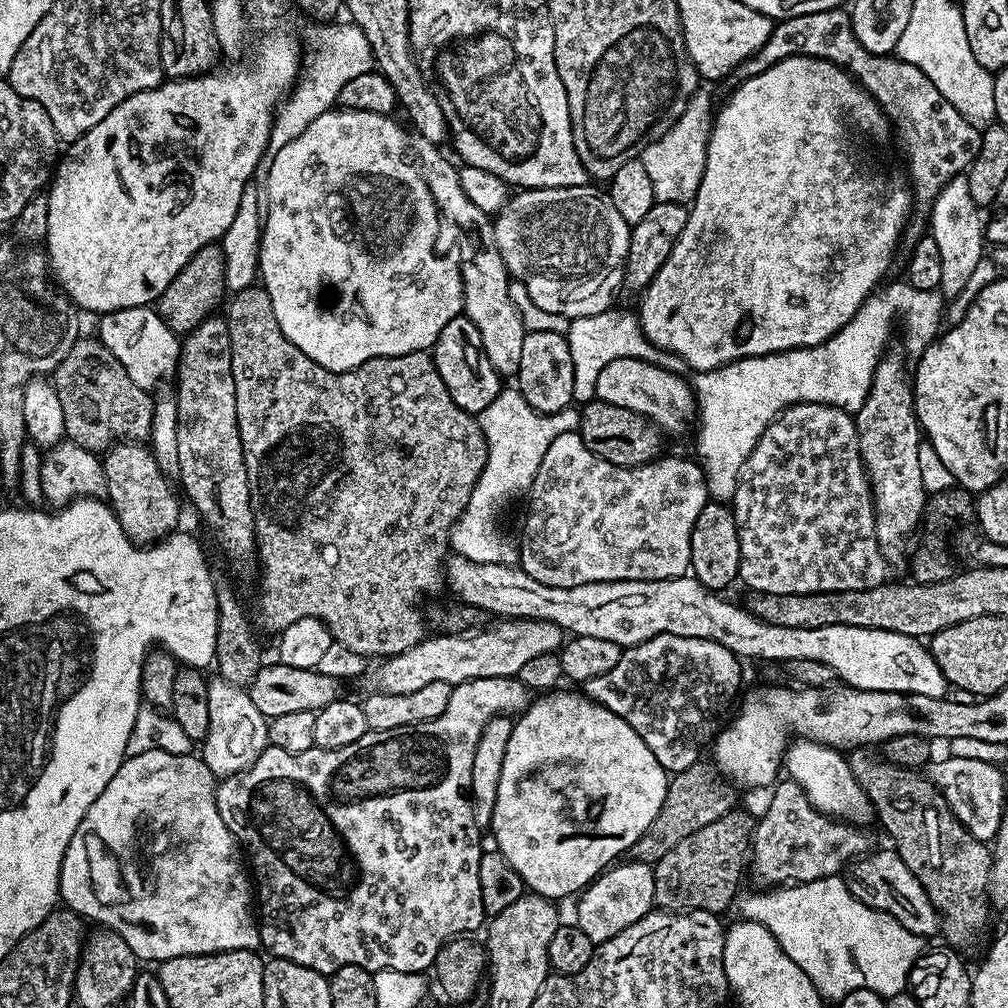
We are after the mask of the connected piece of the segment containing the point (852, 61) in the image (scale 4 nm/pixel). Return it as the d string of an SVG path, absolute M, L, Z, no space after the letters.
M831 8L828 12L815 12L792 16L773 27L770 38L750 57L743 60L734 73L737 81L766 72L770 65L787 56L818 56L829 64L847 68L848 73L875 98L885 116L894 125L894 136L900 139L900 148L908 155L907 175L910 177L914 196L924 206L932 201L946 182L961 175L971 164L980 149L981 129L972 124L937 90L930 78L910 62L895 55L875 56L858 42L852 32L852 18L847 11Z

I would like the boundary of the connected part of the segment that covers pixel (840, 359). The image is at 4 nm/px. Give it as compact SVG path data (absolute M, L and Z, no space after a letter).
M907 282L901 284L894 284L890 288L881 287L879 291L868 297L864 301L863 306L858 310L858 314L854 314L854 318L846 326L842 326L842 330L838 330L838 334L834 334L825 344L819 344L813 348L795 348L789 352L775 352L774 354L766 354L765 356L755 356L754 358L742 358L741 360L734 361L733 364L727 364L721 368L715 368L709 372L696 372L691 377L690 383L696 394L696 407L698 409L698 427L696 432L696 452L695 455L699 457L698 463L704 472L704 481L708 487L708 495L713 501L716 502L731 502L736 493L738 486L738 478L742 466L746 466L746 458L750 458L750 454L754 450L754 446L758 442L758 438L762 438L765 430L774 423L777 416L792 404L829 404L835 408L845 408L847 412L856 413L864 404L864 399L868 397L868 391L872 385L872 375L876 369L877 364L880 362L880 357L885 355L886 347L884 343L888 340L888 331L892 328L892 315L895 314L896 308L901 308L904 311L904 340L908 343L908 348L913 354L919 354L937 339L938 331L936 332L936 298L938 298L937 290L918 290L913 288Z

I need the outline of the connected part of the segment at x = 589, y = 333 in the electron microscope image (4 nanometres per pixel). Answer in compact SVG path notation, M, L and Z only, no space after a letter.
M608 308L602 314L584 315L570 321L566 339L570 346L571 362L574 363L572 398L575 403L585 404L595 399L598 376L603 367L618 358L639 358L664 368L667 372L676 372L681 367L679 357L661 351L646 339L637 315L614 309Z

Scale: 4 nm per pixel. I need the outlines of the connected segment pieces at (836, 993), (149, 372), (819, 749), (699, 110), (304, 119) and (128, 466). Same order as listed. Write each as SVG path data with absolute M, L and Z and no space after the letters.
M839 875L827 876L821 880L815 880L809 884L794 884L791 886L776 886L771 890L760 890L764 892L756 892L753 896L748 896L744 901L741 899L739 915L745 920L756 920L762 926L766 926L766 930L770 930L770 934L774 934L774 938L778 942L778 946L782 946L782 950L786 950L786 954L790 954L790 958L794 958L794 962L798 966L802 966L802 970L806 974L806 978L810 978L810 982L814 982L814 986L820 992L820 995L829 1002L838 1002L846 994L850 994L850 990L874 990L882 997L897 996L898 993L908 988L908 975L912 967L916 965L917 960L922 955L921 937L914 935L910 930L906 930L906 926L902 926L902 922L898 922L890 914L874 910L870 906L866 906L862 902L858 902L858 898L854 898L854 894L850 894L848 885L844 883Z
M155 307L123 308L117 312L106 312L99 317L100 333L98 339L101 344L126 366L126 374L137 386L152 390L159 380L171 377L178 367L180 359L181 337L166 326Z
M796 738L787 745L782 764L787 779L802 786L806 798L820 812L857 826L867 825L867 820L873 819L874 809L862 786L858 786L858 780L854 778L843 751L827 748L825 744L813 740Z
M693 98L686 106L684 113L676 119L670 131L645 143L644 150L638 159L646 168L647 177L650 178L657 201L687 205L696 199L696 191L702 182L706 154L710 150L709 131L710 112L708 116L707 106L700 101L700 98Z
M350 20L345 22L314 22L305 34L310 44L310 52L305 53L301 63L300 75L287 98L277 108L272 121L272 133L268 139L268 152L282 150L286 142L294 142L314 118L331 111L336 105L340 90L353 78L373 71L375 60L370 44L360 27Z
M117 442L103 453L102 459L108 487L107 503L133 544L154 544L177 531L181 497L173 481L164 476L151 447L140 442Z

